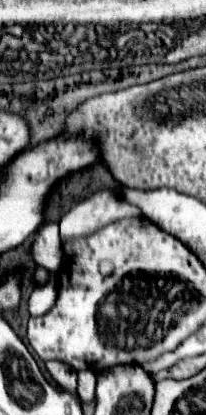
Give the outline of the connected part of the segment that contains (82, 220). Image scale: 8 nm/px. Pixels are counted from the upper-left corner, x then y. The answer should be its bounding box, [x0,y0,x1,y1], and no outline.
[61,191,143,241]

